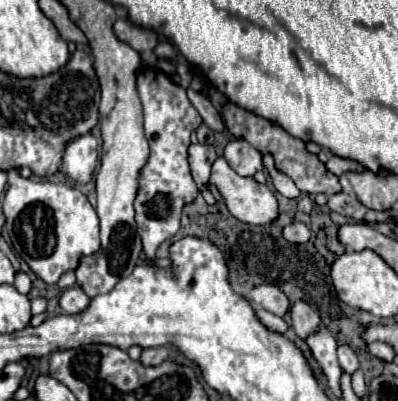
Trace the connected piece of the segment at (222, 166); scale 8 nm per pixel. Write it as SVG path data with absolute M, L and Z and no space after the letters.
M217 157L213 167L211 167L211 177L209 177L209 183L215 185L221 193L223 193L223 199L225 199L225 205L227 209L231 211L233 217L237 217L239 221L243 223L251 223L251 225L265 225L265 223L271 223L273 219L277 219L277 199L275 195L271 193L271 189L267 185L261 185L257 183L253 177L241 177L237 175L229 163L225 161L225 157Z

